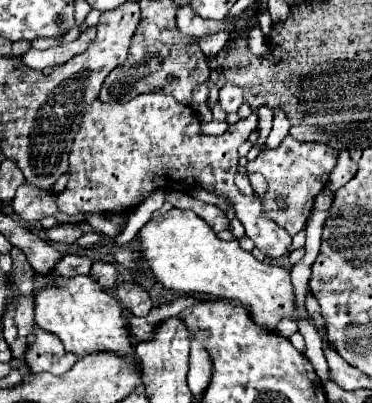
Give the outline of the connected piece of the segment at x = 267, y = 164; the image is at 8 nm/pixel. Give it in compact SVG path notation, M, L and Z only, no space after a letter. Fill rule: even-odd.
M286 135L276 149L266 147L260 151L260 155L254 161L248 161L246 171L248 171L248 175L260 173L268 181L268 191L262 197L258 193L254 193L262 203L264 215L268 219L276 221L290 235L296 235L306 225L306 219L314 205L314 197L326 187L328 177L330 177L332 169L336 167L336 161L338 159L328 145L302 143L302 141L296 141L294 137ZM276 197L282 197L286 207L278 207L278 203L274 201Z

